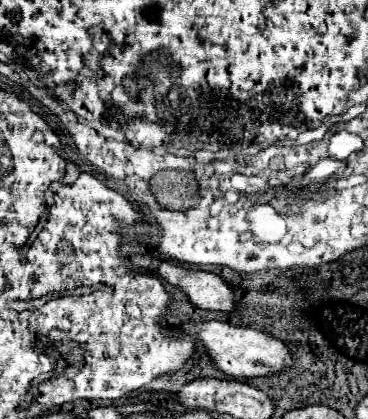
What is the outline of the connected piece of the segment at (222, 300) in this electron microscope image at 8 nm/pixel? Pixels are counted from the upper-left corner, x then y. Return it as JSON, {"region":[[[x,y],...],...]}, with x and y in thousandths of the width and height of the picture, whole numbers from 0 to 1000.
{"region":[[[435,623],[413,652],[429,647],[451,647],[451,671],[495,690],[527,733],[576,737],[576,742],[636,737],[636,699],[598,656],[478,637],[462,623]]]}

